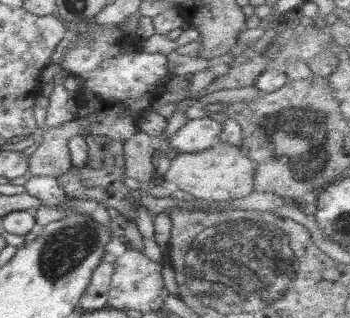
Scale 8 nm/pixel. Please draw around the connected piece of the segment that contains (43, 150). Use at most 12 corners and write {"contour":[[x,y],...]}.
{"contour":[[86,118],[43,130],[29,172],[59,177],[73,166],[69,138],[84,136]]}

